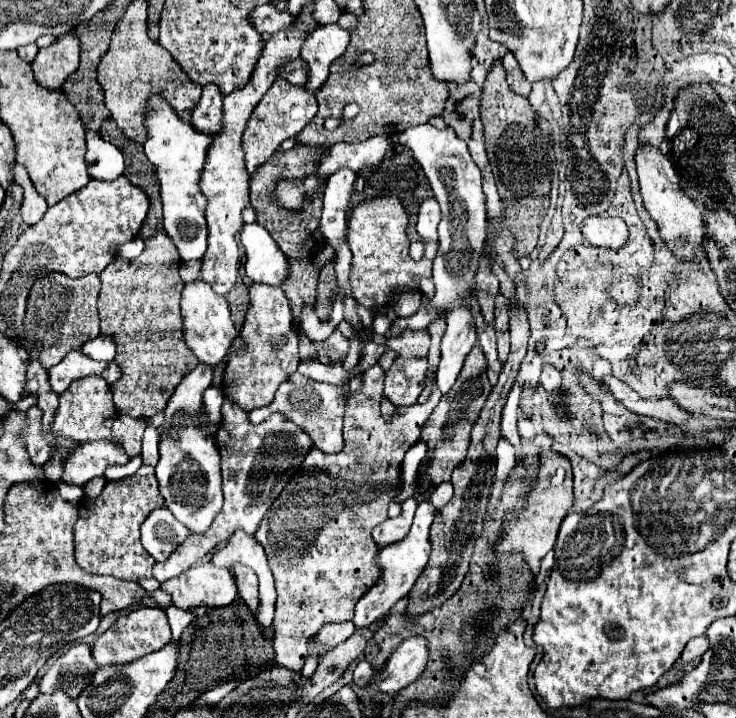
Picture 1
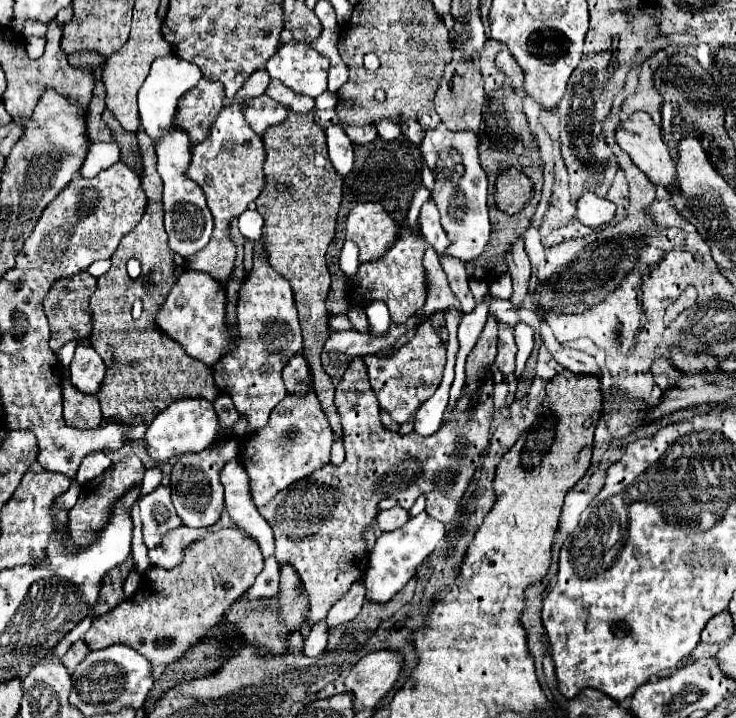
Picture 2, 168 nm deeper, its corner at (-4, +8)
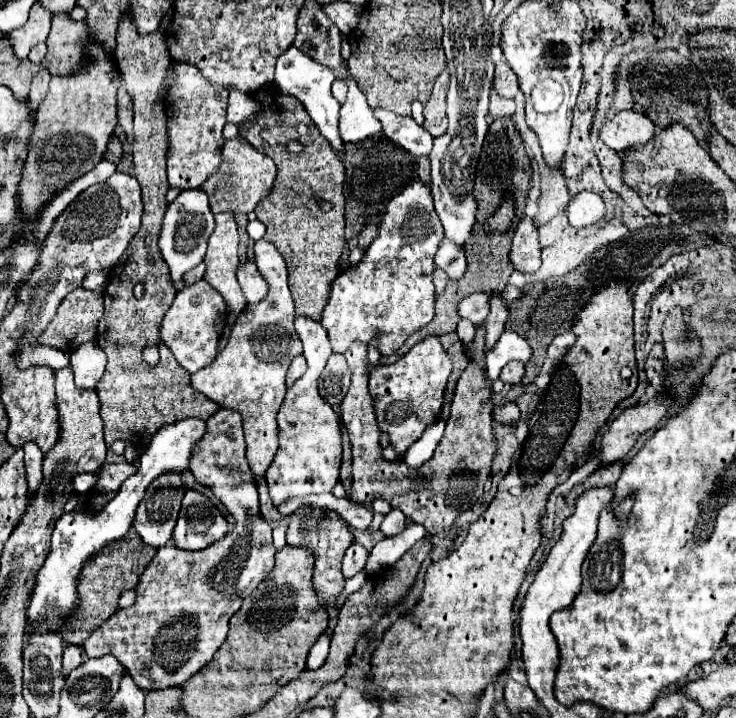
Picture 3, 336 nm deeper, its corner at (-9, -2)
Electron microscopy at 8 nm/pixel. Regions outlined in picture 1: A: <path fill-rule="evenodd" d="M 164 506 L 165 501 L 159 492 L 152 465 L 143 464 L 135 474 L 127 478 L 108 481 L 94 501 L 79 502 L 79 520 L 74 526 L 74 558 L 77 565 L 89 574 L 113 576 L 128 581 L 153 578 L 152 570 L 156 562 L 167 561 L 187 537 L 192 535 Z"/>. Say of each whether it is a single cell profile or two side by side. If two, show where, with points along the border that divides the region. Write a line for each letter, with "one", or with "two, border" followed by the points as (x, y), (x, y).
A: two, border (163, 507), (155, 508), (144, 519), (139, 529), (142, 546), (156, 561)

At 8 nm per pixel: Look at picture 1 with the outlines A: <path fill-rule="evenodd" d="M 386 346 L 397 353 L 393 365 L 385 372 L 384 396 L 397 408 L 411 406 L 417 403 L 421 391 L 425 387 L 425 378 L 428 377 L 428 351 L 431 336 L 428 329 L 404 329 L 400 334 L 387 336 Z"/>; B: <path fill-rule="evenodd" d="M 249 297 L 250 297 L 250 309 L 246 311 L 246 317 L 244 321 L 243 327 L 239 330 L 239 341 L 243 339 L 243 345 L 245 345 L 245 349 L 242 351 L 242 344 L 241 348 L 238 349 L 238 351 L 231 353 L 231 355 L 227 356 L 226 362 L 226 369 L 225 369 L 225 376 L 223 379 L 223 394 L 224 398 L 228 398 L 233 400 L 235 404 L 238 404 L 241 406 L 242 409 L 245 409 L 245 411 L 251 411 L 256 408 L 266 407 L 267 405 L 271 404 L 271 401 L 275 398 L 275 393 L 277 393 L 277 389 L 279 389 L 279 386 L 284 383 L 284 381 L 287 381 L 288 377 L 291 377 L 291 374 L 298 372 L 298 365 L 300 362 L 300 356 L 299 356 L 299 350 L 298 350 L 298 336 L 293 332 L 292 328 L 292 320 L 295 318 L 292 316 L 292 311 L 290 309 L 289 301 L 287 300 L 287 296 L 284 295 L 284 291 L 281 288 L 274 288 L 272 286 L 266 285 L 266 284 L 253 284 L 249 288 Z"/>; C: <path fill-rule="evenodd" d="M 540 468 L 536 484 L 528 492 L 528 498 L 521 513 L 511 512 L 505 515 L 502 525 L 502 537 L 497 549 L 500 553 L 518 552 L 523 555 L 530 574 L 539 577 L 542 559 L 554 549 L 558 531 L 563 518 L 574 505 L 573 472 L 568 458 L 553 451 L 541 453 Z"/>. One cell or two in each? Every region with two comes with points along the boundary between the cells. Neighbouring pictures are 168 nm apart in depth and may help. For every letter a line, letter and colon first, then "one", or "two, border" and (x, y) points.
A: one
B: one
C: one

